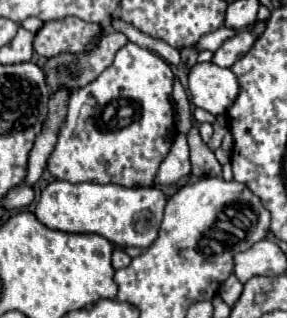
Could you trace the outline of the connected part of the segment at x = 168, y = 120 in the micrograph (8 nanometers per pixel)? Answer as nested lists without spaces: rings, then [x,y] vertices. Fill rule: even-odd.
[[[127,42],[117,50],[113,64],[101,72],[93,82],[75,90],[71,94],[69,114],[63,124],[63,132],[59,134],[55,152],[47,162],[47,170],[57,180],[67,180],[73,184],[79,182],[95,182],[95,184],[119,184],[119,186],[151,186],[157,174],[161,160],[167,156],[169,144],[169,128],[175,122],[173,114],[173,92],[175,76],[171,66],[161,60],[159,54],[141,48],[133,42]],[[161,138],[161,150],[157,150],[157,142]]]

